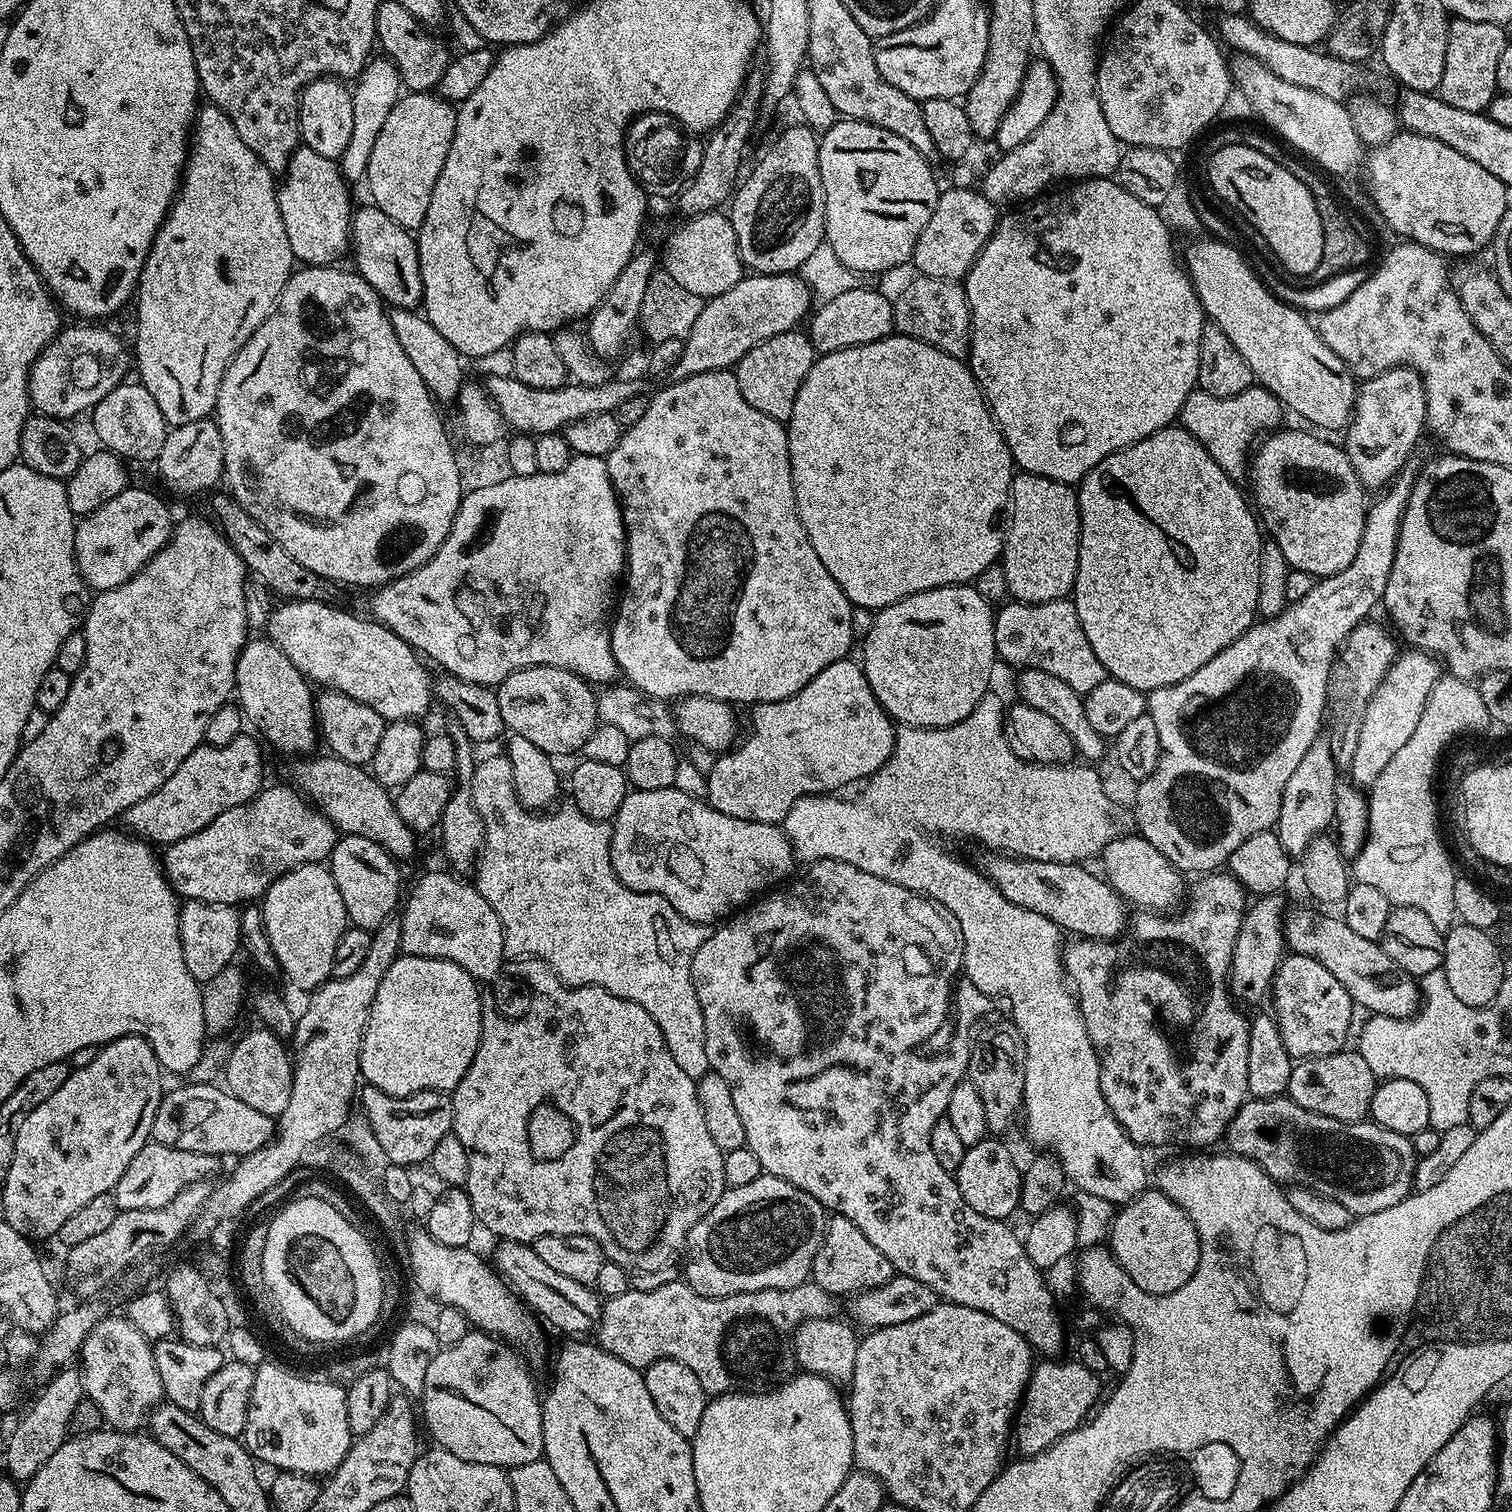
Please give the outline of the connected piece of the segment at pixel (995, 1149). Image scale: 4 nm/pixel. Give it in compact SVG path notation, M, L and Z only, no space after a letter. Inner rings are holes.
M985 1138L974 1146L965 1148L962 1166L954 1173L956 1185L966 1198L966 1206L970 1210L978 1210L978 1214L986 1214L986 1218L1007 1221L1008 1215L1014 1213L1020 1206L1021 1165L1016 1165L1012 1152L1003 1144L1000 1138Z

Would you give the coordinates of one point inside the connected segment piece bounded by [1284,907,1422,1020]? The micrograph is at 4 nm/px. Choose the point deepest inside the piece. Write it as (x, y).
(1372, 979)

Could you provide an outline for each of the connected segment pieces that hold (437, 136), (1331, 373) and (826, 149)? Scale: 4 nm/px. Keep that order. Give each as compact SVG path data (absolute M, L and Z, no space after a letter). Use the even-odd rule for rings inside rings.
M435 91L408 92L401 95L400 101L390 110L386 123L374 141L374 151L370 154L370 166L366 177L371 203L390 214L398 226L409 230L418 230L426 218L426 209L430 207L430 194L434 194L434 185L438 183L438 174L446 166L446 154L450 154L450 142L454 142L454 126L457 109Z
M1220 238L1208 239L1212 240L1196 240L1185 252L1184 249L1182 252L1182 263L1187 271L1189 280L1191 280L1194 286L1196 297L1200 300L1200 304L1204 308L1205 317L1207 317L1211 323L1217 324L1222 330L1222 334L1226 334L1226 338L1230 338L1230 342L1234 342L1234 350L1238 350L1238 354L1242 354L1242 358L1246 358L1246 366L1250 366L1255 383L1259 385L1259 387L1273 392L1287 411L1289 408L1290 411L1297 412L1302 419L1309 420L1309 422L1313 424L1311 427L1316 430L1324 430L1320 428L1347 429L1348 421L1352 419L1352 409L1356 407L1356 389L1358 387L1358 381L1356 377L1353 376L1352 371L1346 366L1343 355L1341 355L1337 349L1335 352L1335 350L1308 325L1309 317L1305 315L1305 313L1301 312L1298 308L1292 308L1288 304L1284 304L1277 298L1275 291L1273 291L1271 287L1267 288L1267 286L1256 277L1255 270L1244 261L1243 254L1240 253L1234 245L1223 244L1222 241L1216 240Z
M847 118L837 119L829 132L819 137L818 170L822 174L824 191L824 239L833 248L838 258L856 272L879 274L890 267L911 261L912 251L922 226L930 222L934 206L938 202L942 188L936 185L929 157L918 154L906 138L890 134L873 124Z

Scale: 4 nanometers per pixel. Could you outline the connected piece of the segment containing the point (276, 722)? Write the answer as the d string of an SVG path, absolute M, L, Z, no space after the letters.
M252 638L245 643L236 663L234 696L247 723L251 727L253 724L257 728L255 731L265 741L268 739L278 751L308 754L313 751L311 748L315 746L316 740L318 744L313 685L272 640Z

